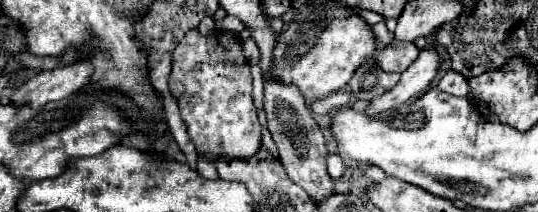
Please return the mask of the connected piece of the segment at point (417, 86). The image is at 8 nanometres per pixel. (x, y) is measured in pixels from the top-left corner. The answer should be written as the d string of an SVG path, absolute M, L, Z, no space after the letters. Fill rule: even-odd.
M433 48L421 50L417 60L401 74L399 84L391 88L387 94L371 100L371 106L365 112L377 114L391 108L399 108L401 104L415 102L431 88L431 82L439 74L439 66L441 66L441 56Z

